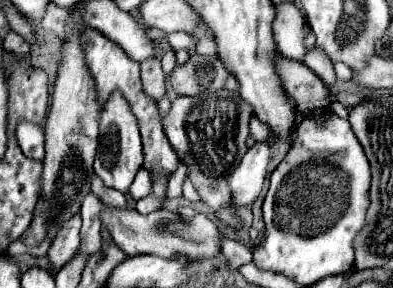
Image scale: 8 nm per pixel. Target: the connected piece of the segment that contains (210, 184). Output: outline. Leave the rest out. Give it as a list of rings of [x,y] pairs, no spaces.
[[[225,88],[219,92],[205,92],[201,96],[179,96],[163,120],[163,132],[179,160],[187,166],[187,176],[193,182],[201,202],[213,210],[215,222],[233,232],[241,230],[243,220],[237,216],[231,200],[229,172],[247,152],[251,116],[253,108],[237,92],[229,92]]]

